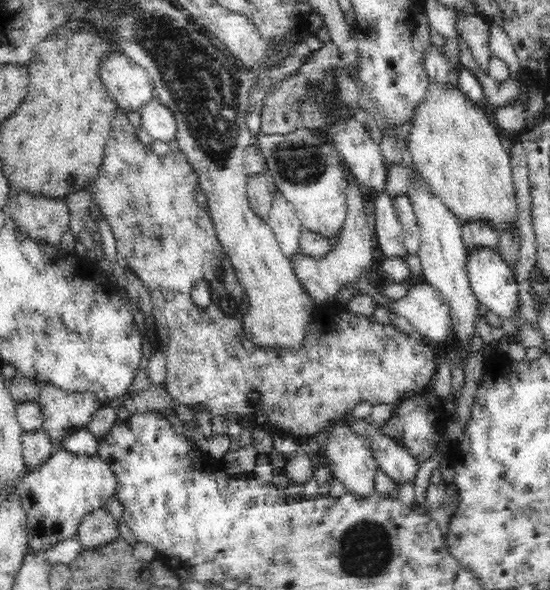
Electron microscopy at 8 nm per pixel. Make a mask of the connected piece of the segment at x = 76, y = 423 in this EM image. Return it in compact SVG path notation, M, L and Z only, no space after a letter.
M49 383L40 385L40 393L37 401L41 407L41 413L43 413L41 430L50 439L51 454L57 452L57 450L65 449L64 442L69 438L67 437L67 433L86 428L86 424L91 420L93 414L102 407L99 398L93 393L67 393Z

